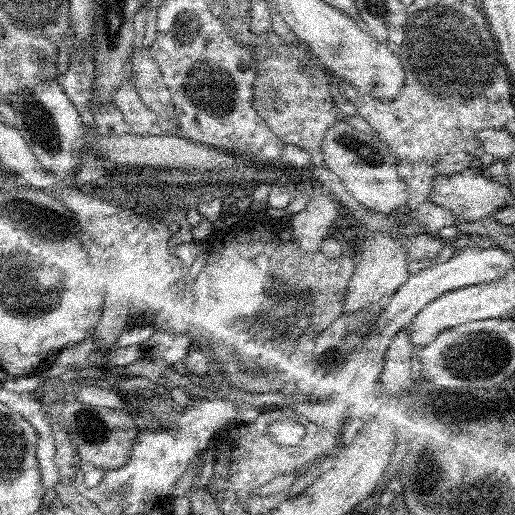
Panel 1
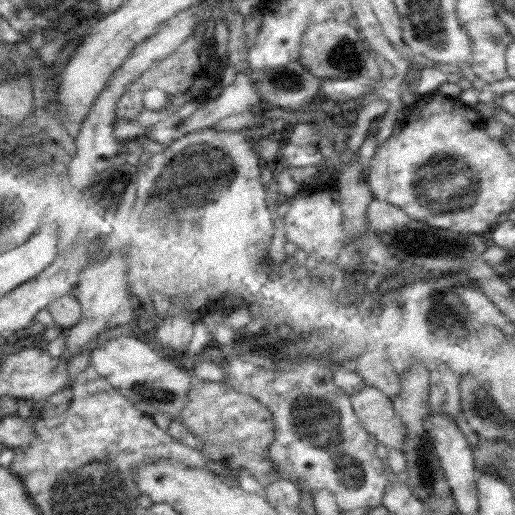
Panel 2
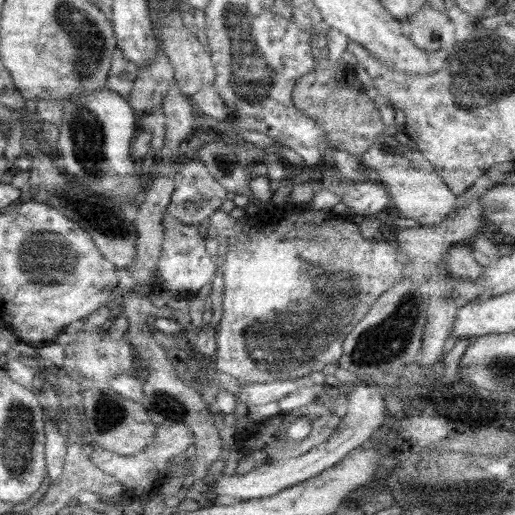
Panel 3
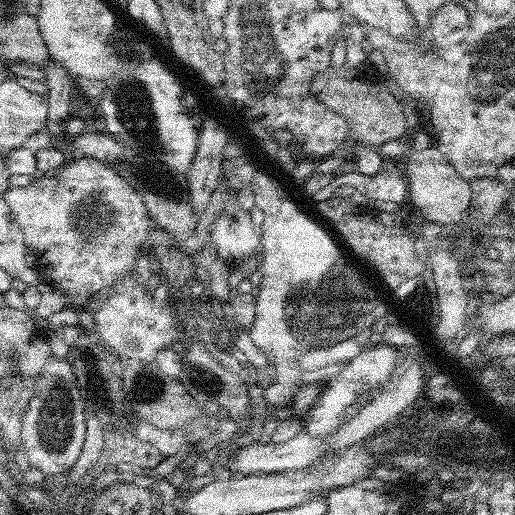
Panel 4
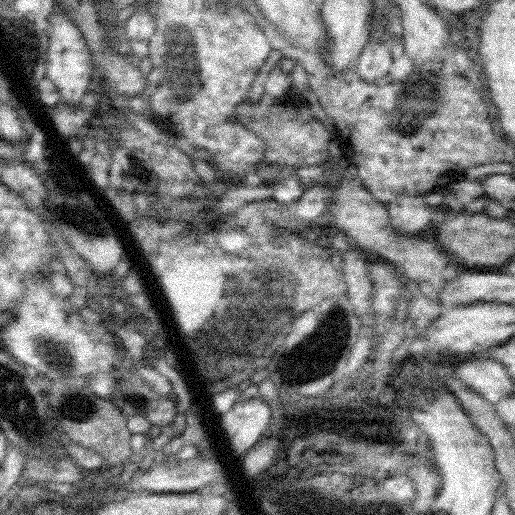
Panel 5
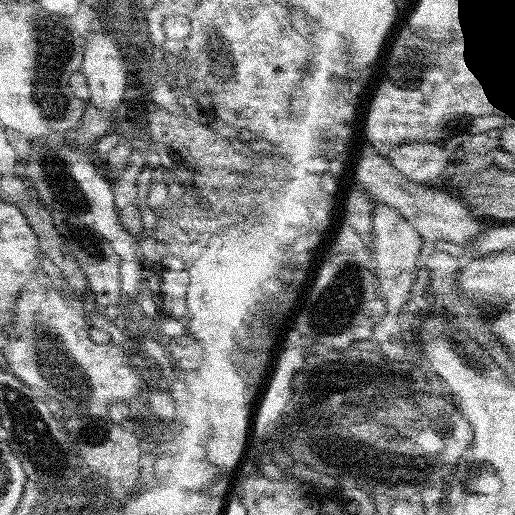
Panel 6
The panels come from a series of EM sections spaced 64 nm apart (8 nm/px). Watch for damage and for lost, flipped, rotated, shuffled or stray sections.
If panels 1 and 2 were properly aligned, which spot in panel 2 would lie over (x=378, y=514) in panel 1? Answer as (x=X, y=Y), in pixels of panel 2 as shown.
(x=52, y=43)

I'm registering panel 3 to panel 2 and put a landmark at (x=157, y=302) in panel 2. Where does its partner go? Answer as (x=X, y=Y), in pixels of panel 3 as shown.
(x=369, y=240)

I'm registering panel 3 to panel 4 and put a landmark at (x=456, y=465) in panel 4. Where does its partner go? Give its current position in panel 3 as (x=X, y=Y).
(x=409, y=506)

